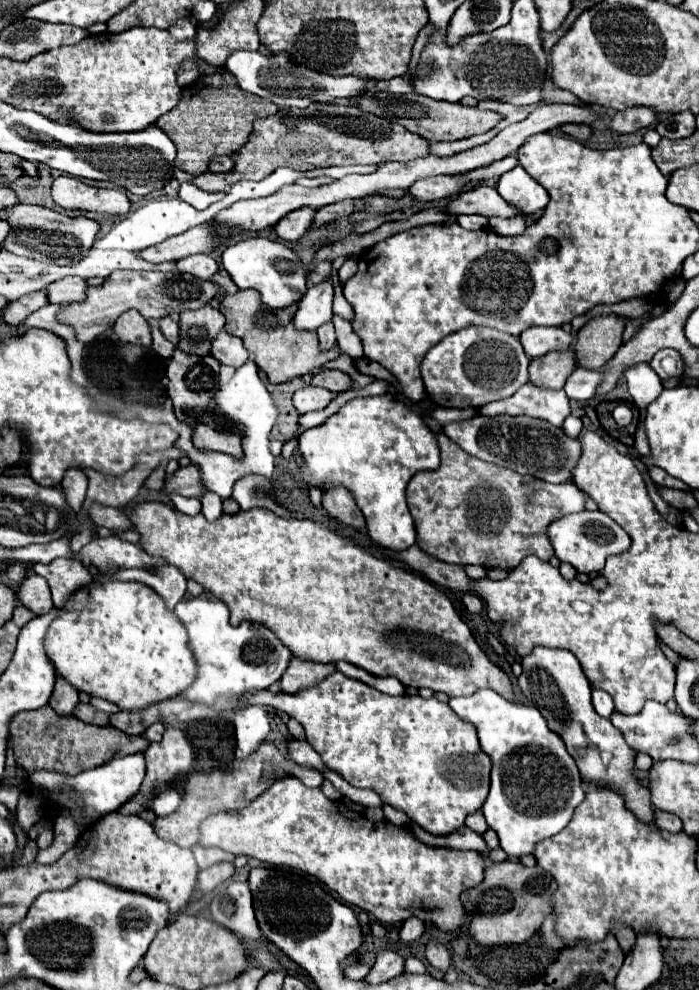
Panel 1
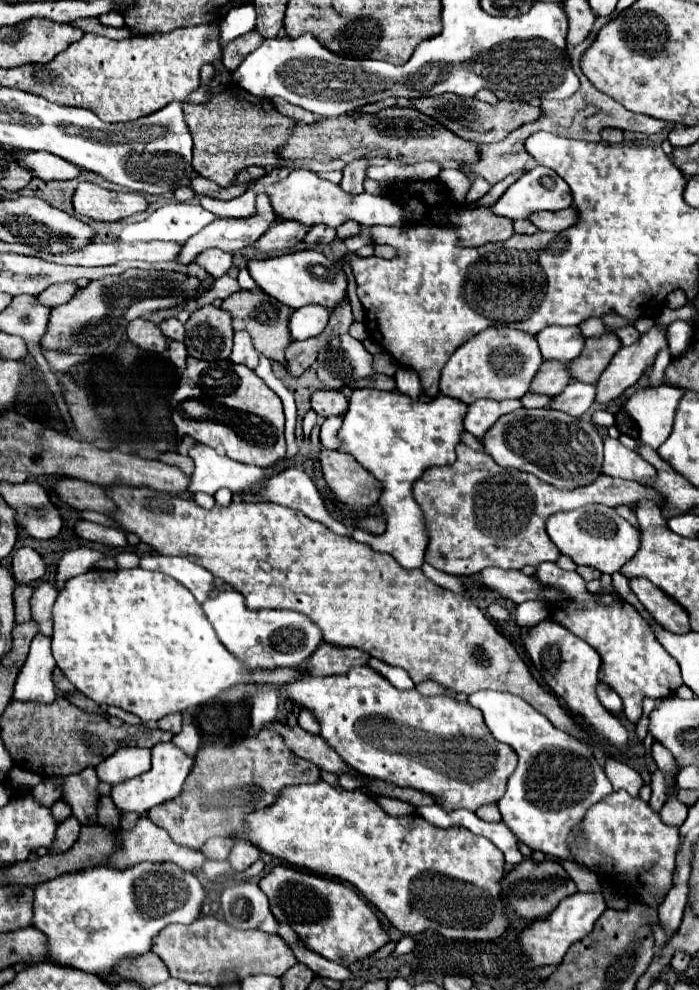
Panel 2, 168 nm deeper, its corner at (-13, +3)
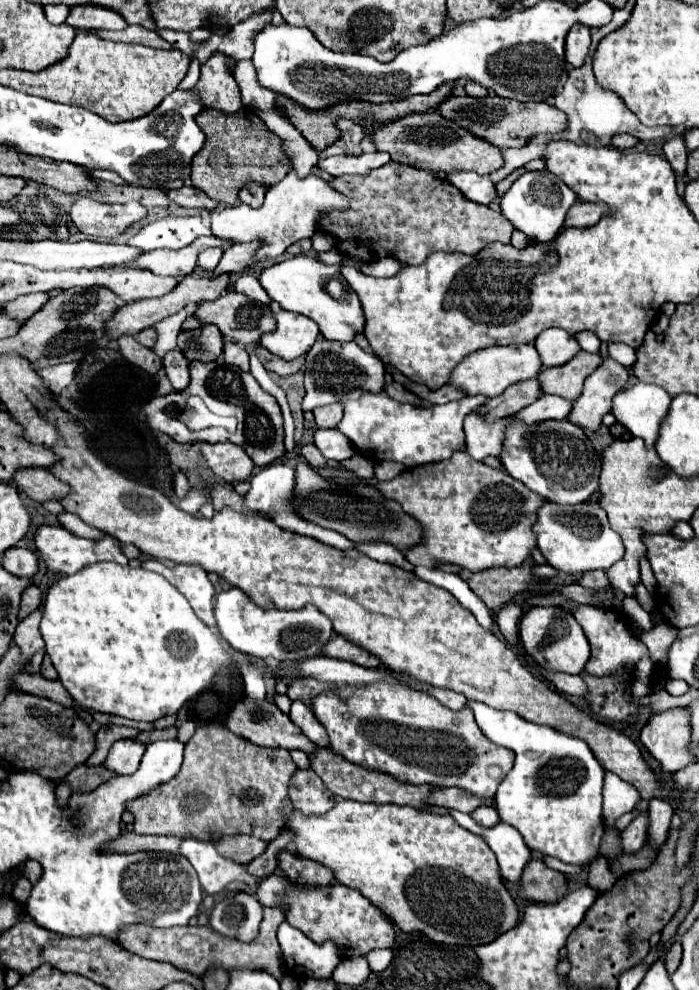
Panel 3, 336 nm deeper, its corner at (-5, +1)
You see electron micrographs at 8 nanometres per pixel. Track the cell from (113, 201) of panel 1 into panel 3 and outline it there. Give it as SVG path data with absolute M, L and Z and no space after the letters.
M76 195L76 201L70 209L74 225L92 237L122 235L132 223L142 221L146 215L146 207L136 201L130 201L126 205L108 205L84 195Z

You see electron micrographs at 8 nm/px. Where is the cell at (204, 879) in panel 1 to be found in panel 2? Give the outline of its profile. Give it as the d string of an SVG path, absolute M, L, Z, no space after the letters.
M234 841L234 847L232 847L232 851L230 851L230 855L228 855L228 861L230 861L230 865L232 865L232 869L234 871L244 871L244 869L248 869L256 859L260 857L260 849L258 847L254 847L252 843L248 843L248 841Z

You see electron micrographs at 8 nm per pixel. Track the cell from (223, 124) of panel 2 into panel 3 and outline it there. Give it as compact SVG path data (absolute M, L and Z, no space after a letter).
M202 109L196 117L196 123L206 133L206 145L194 157L190 177L192 185L204 191L216 203L232 207L238 199L240 189L248 185L248 181L272 187L290 171L288 159L282 153L282 141L272 131L268 131L264 121L252 109L242 109L234 115L224 115L214 109Z

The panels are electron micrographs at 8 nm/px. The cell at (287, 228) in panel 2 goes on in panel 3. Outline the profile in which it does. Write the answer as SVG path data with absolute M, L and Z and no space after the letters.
M258 243L230 245L224 251L224 255L222 255L220 263L216 265L216 269L212 269L212 271L200 271L200 275L202 277L216 277L216 275L222 275L222 273L232 273L232 271L240 273L240 271L244 271L250 265L250 259L254 257L254 253L256 253L258 247L260 247Z

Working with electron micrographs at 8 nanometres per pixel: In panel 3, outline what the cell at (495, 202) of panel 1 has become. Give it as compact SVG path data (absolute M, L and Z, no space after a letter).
M578 201L566 215L566 227L592 227L606 215L610 215L608 205Z

